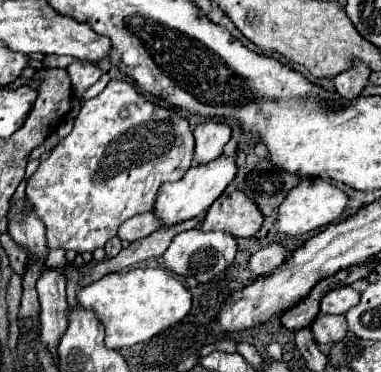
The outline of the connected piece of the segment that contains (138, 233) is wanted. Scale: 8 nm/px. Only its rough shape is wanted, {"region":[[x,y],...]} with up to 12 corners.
{"region":[[153,211],[125,221],[119,239],[137,241],[161,227]]}

